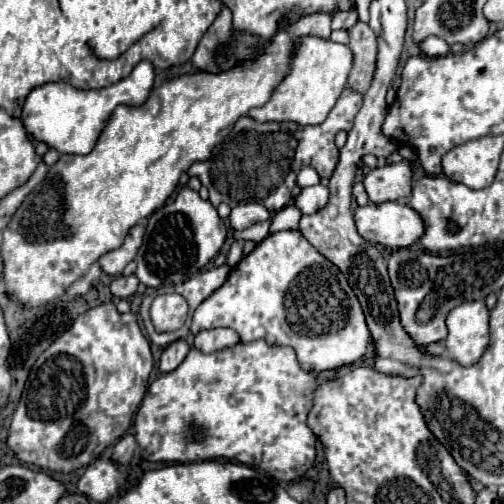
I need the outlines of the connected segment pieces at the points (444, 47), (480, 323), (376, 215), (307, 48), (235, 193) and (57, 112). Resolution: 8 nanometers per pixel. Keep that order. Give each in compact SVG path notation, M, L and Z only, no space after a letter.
M430 36L430 38L426 38L426 40L420 44L420 50L422 50L426 56L434 58L434 56L446 56L446 54L450 52L450 46L448 46L446 40L442 40L442 38L438 38L438 36Z
M484 300L462 302L460 306L456 306L448 314L446 326L448 326L448 336L444 340L444 346L448 356L460 362L462 366L478 362L490 340L488 308Z
M400 202L358 206L354 216L360 236L386 248L408 248L416 244L426 230L422 216Z
M296 36L292 38L294 50L290 58L290 70L284 76L284 80L274 88L270 100L250 110L248 116L256 122L296 122L296 124L320 124L326 120L330 110L334 108L338 96L342 94L350 64L352 64L352 52L344 44L336 44L332 40L316 38L316 36Z
M238 132L226 138L206 162L196 162L188 174L200 178L200 182L210 190L210 202L214 206L226 202L234 208L246 202L264 202L288 176L296 146L296 138L286 132Z
M142 60L124 80L100 90L78 90L72 88L70 84L50 82L30 92L22 108L22 122L34 140L46 142L60 154L90 154L92 148L96 146L98 136L108 124L114 108L126 102L130 102L130 106L144 104L152 92L152 86L154 86L154 68L148 60Z

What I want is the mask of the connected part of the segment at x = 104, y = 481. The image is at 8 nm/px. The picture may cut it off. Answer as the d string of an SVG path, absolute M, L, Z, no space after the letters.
M104 456L86 468L86 472L80 476L76 486L80 494L96 502L106 502L118 492L124 480L126 480L126 474L122 474L118 466L110 458Z

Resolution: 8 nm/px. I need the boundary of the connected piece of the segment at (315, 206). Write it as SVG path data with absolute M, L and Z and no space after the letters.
M318 184L312 188L304 188L300 196L294 200L294 204L302 210L302 214L314 214L320 208L324 208L328 202L328 188Z

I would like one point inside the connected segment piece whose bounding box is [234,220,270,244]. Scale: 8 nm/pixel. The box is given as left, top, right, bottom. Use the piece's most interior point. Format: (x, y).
(257, 233)

